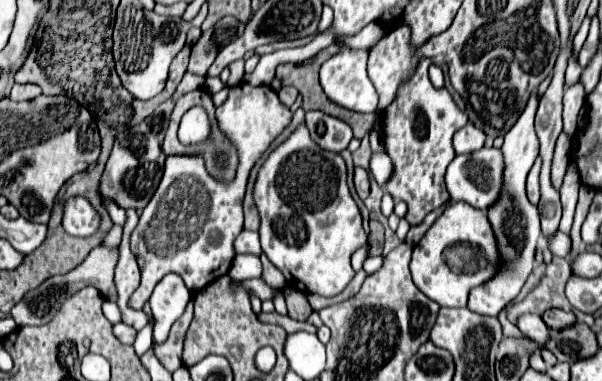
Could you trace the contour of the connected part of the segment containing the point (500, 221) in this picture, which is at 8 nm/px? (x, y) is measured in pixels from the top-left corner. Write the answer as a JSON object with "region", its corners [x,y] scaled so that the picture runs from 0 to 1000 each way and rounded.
{"region":[[[884,241],[860,320],[847,336],[847,346],[837,362],[837,383],[834,383],[837,425],[841,425],[837,504],[834,504],[831,525],[811,551],[811,572],[821,598],[831,672],[834,672],[831,714],[814,740],[787,756],[781,766],[781,787],[777,787],[777,808],[801,829],[827,829],[860,777],[864,756],[870,751],[877,719],[887,703],[887,661],[890,661],[890,640],[894,640],[894,625],[900,609],[897,609],[897,556],[874,520],[874,462],[877,462],[887,420],[894,415],[894,394],[897,394],[897,373],[894,373],[894,357],[887,341],[887,304],[894,289],[894,262],[897,262],[894,241]]]}

